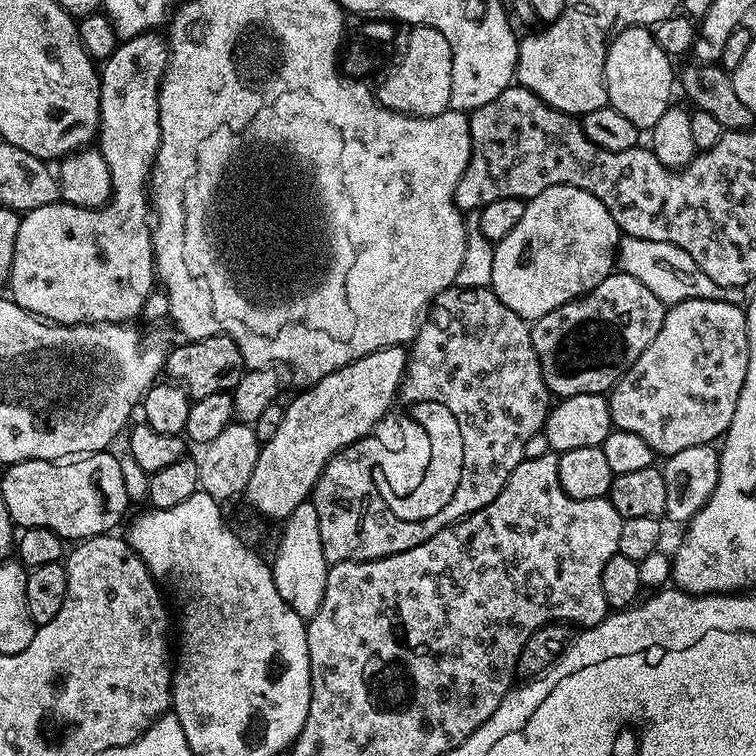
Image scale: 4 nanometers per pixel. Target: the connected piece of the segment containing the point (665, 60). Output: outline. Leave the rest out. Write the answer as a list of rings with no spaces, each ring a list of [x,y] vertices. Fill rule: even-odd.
[[[637,26],[620,32],[612,39],[612,44],[608,47],[606,54],[604,85],[608,91],[608,104],[614,110],[618,110],[618,114],[622,114],[622,118],[634,122],[636,128],[651,130],[658,122],[658,118],[662,118],[662,114],[666,114],[666,110],[673,103],[674,72],[672,76],[672,64],[674,64],[673,57],[668,56],[666,50],[662,50],[662,46],[658,46],[655,35],[647,27]]]

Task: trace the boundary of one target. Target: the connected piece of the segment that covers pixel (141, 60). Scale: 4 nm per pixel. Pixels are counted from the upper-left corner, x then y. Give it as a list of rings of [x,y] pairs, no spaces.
[[[155,31],[143,32],[129,40],[120,40],[114,54],[103,61],[100,73],[100,130],[98,133],[98,151],[106,158],[106,166],[112,171],[112,198],[101,208],[79,208],[73,204],[57,202],[50,206],[38,206],[20,217],[18,242],[14,242],[14,262],[8,284],[12,292],[11,299],[33,316],[39,316],[45,322],[53,324],[127,324],[141,315],[146,298],[153,292],[157,279],[156,265],[152,259],[152,230],[150,223],[150,177],[156,163],[156,151],[160,148],[160,83],[164,81],[164,71],[168,69],[168,41]]]

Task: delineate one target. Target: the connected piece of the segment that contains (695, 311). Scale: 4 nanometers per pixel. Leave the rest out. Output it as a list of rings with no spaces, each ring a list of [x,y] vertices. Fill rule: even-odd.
[[[717,300],[671,305],[664,313],[660,333],[611,389],[607,401],[612,423],[650,442],[664,458],[686,446],[719,441],[734,418],[747,365],[748,331],[741,305]]]

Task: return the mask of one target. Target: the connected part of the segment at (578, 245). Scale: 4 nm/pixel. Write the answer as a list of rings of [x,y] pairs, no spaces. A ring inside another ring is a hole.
[[[550,186],[525,203],[518,226],[495,245],[490,287],[514,314],[535,322],[612,275],[621,235],[610,210],[594,194],[578,186]]]

